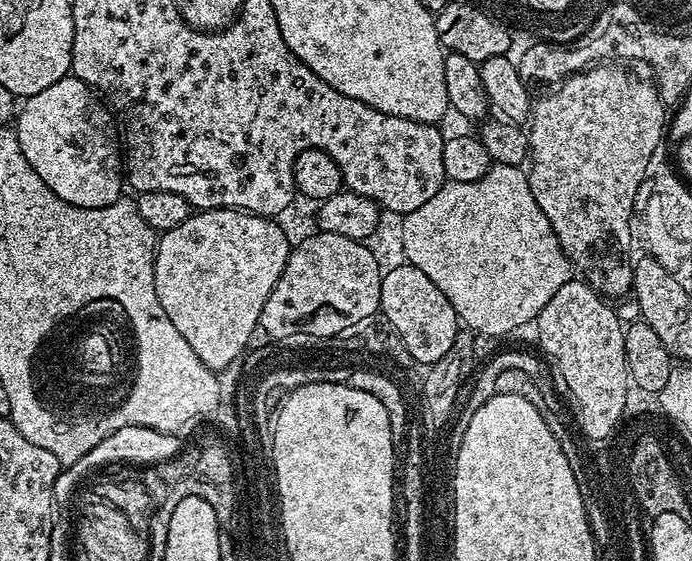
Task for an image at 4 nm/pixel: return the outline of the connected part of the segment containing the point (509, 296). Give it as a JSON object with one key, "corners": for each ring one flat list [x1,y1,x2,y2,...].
{"corners":[[493,163,488,172,482,174,482,178,478,178,474,182,454,182,453,180,445,182,438,190,438,194,434,194,434,198,430,198,430,202,418,206,418,210,403,213,402,246,404,247,405,261,413,264,418,270,422,270,422,274,426,274,426,278,430,278,430,282,434,282,434,286,438,286,438,290,442,290,442,294,446,294,450,306,454,306,457,321,465,329,471,329,472,332,480,336,481,334,484,336,504,336,507,332,522,327,523,324,531,325,540,315,542,306,546,306,546,302,550,302,550,298,554,298,554,294,558,294,560,287,570,279,574,272,573,265,570,263,568,255,562,250,550,222,546,222,546,214,542,214,538,202,534,202,534,194,530,190,527,171,523,167,514,165]]}

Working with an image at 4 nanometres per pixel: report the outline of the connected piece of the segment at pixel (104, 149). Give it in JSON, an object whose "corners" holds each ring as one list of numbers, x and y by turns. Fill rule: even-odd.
{"corners":[[69,74,27,97,14,117,18,146,22,146,34,174,62,202,83,208,110,206,122,196,122,140,113,113,107,107,100,108,99,103,86,82]]}

